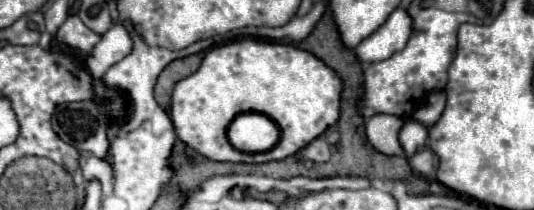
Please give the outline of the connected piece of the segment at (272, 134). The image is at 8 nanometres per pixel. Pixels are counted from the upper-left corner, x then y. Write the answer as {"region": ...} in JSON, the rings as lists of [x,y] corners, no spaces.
{"region":[[[244,113],[230,123],[228,139],[238,151],[260,153],[272,149],[278,143],[280,131],[266,115]]]}

